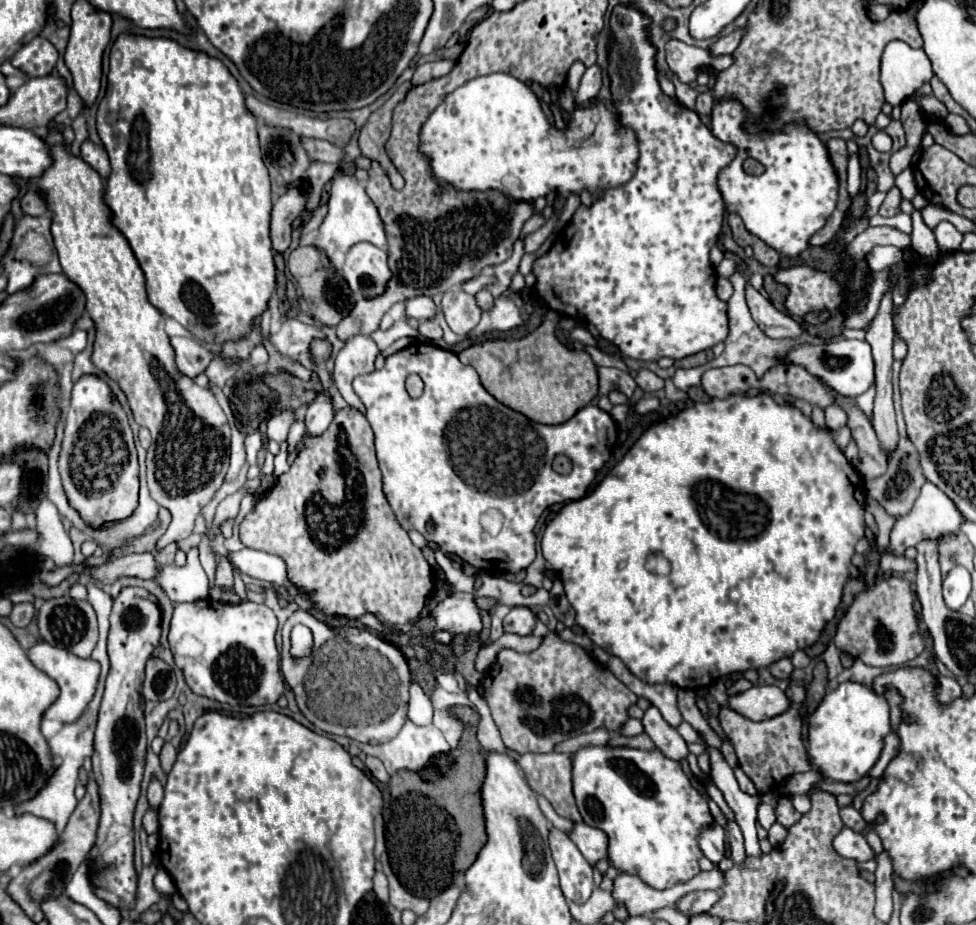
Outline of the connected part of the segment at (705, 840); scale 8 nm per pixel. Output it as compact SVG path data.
M718 822L700 828L698 846L704 852L704 856L712 860L712 864L718 864L724 858L724 840L726 840L724 828Z

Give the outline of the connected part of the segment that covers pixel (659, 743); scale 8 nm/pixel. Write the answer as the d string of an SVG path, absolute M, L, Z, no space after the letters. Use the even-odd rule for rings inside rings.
M648 706L648 710L644 712L642 718L644 730L646 734L652 738L652 742L656 744L656 748L670 760L682 762L688 758L688 748L686 742L680 738L680 734L676 732L676 728L668 726L660 714L660 710L656 706Z

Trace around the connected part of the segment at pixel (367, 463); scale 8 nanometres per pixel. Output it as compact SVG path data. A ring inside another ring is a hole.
M354 406L338 410L324 434L304 434L302 448L290 470L276 478L272 490L244 518L240 540L248 548L280 556L288 566L290 580L302 590L312 592L312 602L328 616L358 618L368 612L390 624L414 624L434 588L430 564L422 556L422 550L412 544L408 532L396 522L386 502L374 452L374 434L366 416Z

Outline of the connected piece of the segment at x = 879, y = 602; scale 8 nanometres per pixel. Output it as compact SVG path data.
M896 574L890 578L876 578L872 586L866 586L856 594L854 602L838 622L834 644L868 666L906 664L922 654L924 648L932 646L932 634L928 632L928 636L924 636L918 628L914 600L916 594L906 578Z

